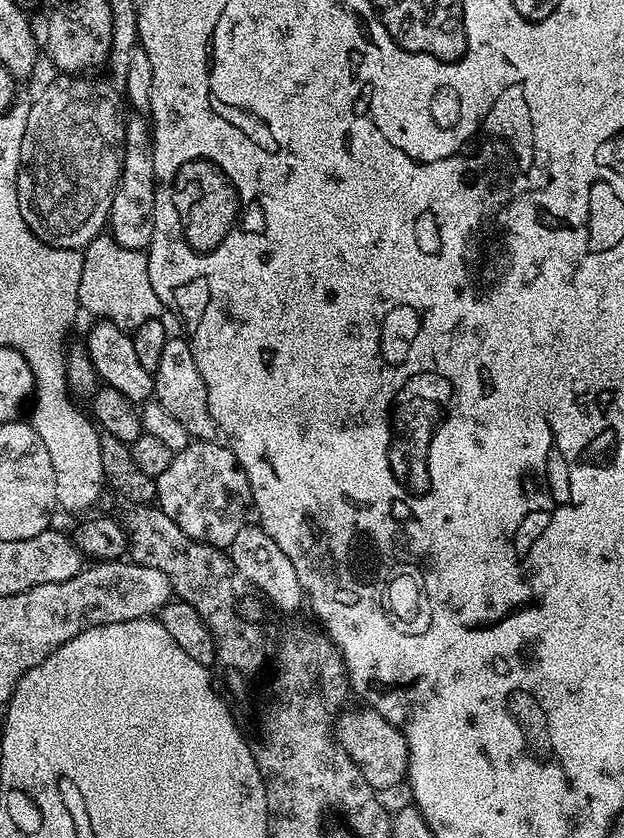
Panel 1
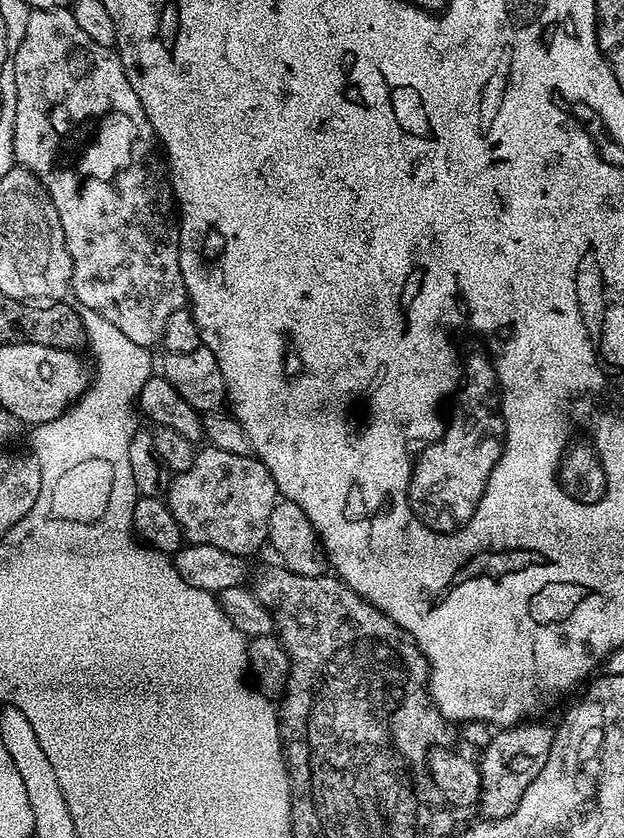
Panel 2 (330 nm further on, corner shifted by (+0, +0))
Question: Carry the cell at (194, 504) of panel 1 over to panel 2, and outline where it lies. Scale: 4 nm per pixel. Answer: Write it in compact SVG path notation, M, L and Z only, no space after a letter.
M204 446L197 451L194 466L190 466L190 470L175 473L171 477L166 502L170 506L170 514L178 518L178 526L183 530L187 543L218 546L218 550L251 558L260 547L265 547L270 526L270 510L274 510L277 499L274 478L255 455L230 454L226 450Z

